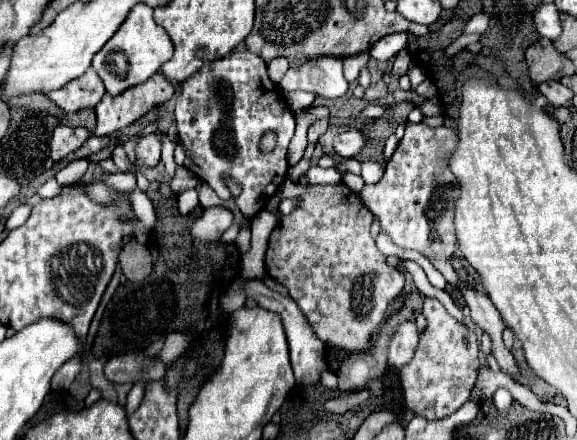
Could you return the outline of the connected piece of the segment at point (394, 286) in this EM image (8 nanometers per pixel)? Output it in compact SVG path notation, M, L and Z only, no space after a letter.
M286 179L282 197L300 197L302 203L270 235L266 251L268 275L288 289L320 341L346 353L368 351L374 333L380 331L386 319L388 305L404 287L404 275L386 265L386 257L370 237L372 213L344 183L312 185L308 189Z

